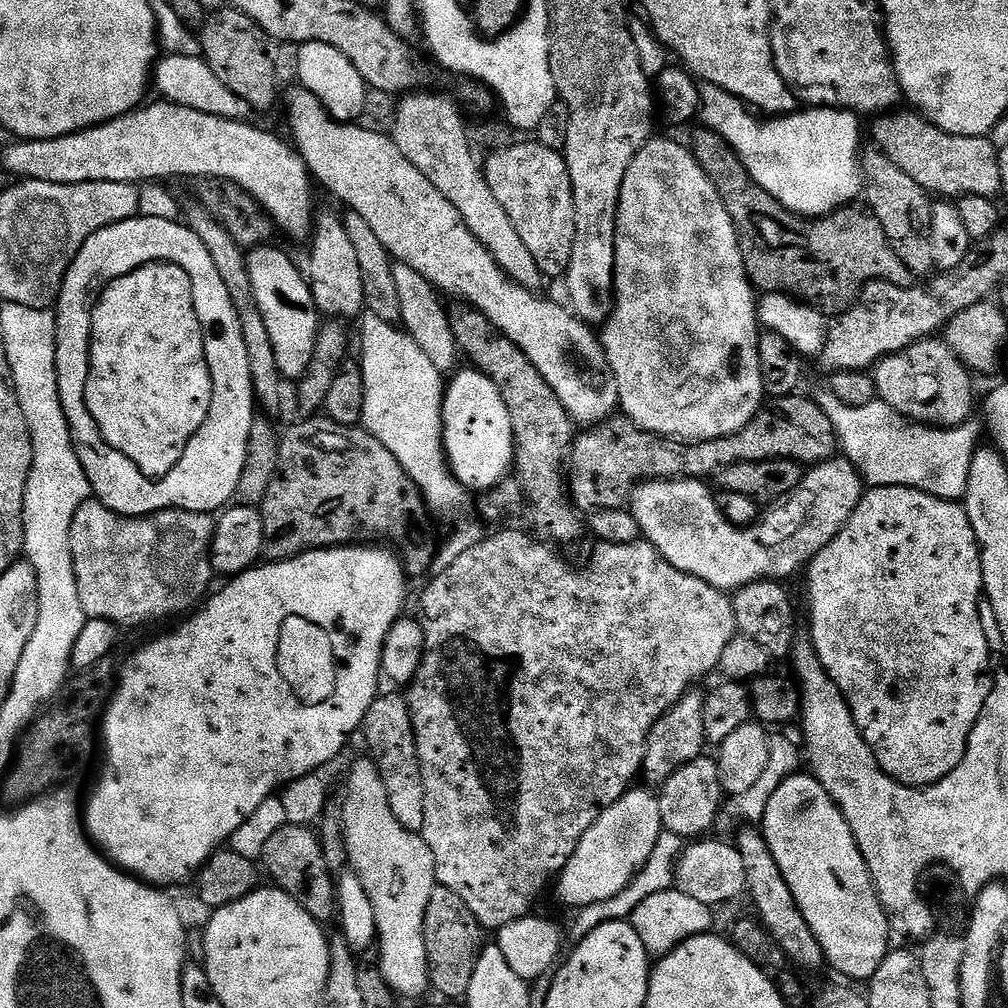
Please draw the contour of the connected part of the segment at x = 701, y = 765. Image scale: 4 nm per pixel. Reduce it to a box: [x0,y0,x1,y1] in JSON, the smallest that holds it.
[658,758,726,838]

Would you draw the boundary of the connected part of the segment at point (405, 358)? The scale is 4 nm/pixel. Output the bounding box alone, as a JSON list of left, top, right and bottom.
[358,314,486,573]

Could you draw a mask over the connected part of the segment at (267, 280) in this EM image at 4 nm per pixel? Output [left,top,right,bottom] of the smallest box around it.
[247,246,322,381]

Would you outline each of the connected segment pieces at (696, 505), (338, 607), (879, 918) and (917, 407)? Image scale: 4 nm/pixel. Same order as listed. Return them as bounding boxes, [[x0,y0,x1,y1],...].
[[630,458,866,594],[82,546,409,886],[762,774,890,982],[871,339,976,428]]

